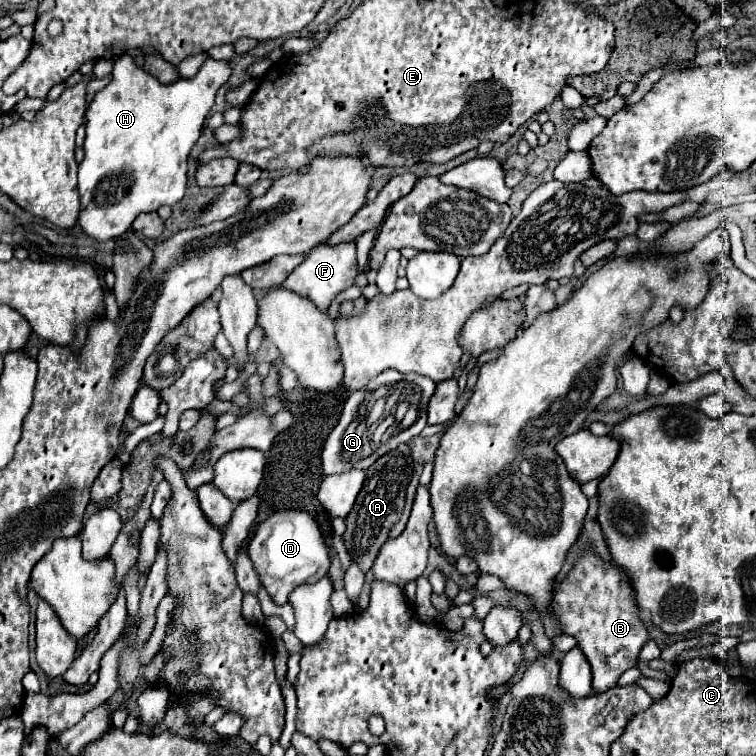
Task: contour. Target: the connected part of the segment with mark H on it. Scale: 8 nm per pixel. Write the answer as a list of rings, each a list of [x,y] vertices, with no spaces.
[[[131,55],[115,61],[113,81],[95,95],[85,113],[85,157],[79,163],[79,225],[89,237],[97,241],[117,239],[139,213],[181,201],[187,183],[189,151],[201,135],[217,89],[229,75],[229,63],[209,59],[193,79],[161,85],[139,69]]]

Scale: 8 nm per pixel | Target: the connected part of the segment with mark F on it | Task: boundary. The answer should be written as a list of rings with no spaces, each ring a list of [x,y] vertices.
[[[355,241],[337,243],[337,245],[323,243],[323,245],[317,245],[315,249],[311,249],[307,259],[287,277],[287,281],[283,281],[281,287],[291,289],[291,291],[299,293],[301,297],[311,299],[321,311],[327,311],[331,301],[341,291],[355,285],[357,275],[359,275],[359,269],[357,269],[357,257],[355,257]]]

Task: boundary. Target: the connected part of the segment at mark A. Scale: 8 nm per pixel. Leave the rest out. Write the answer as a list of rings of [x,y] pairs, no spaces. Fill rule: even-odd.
[[[399,445],[397,449],[385,453],[365,471],[363,489],[359,491],[357,501],[345,519],[347,531],[343,535],[347,551],[353,557],[353,561],[361,567],[361,571],[371,569],[379,547],[387,541],[391,527],[399,521],[405,503],[405,489],[411,481],[411,475],[413,475],[413,459],[411,449],[407,445]]]

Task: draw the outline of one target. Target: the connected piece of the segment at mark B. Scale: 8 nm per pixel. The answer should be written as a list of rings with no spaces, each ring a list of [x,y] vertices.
[[[585,549],[575,561],[569,575],[555,587],[551,599],[551,615],[565,635],[577,641],[593,671],[595,693],[617,687],[619,677],[637,665],[639,651],[649,641],[649,631],[639,617],[631,579],[615,563],[605,563],[595,551]]]

